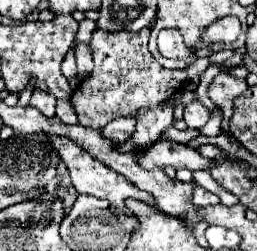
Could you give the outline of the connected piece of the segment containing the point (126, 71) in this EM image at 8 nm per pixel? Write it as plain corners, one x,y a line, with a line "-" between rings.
96,29
92,33
90,49
94,57
94,71
70,97
70,103
78,117
76,125
102,129
112,119
134,117
142,107
154,107
168,101
178,89
182,89
186,79
202,75
210,65
210,59
200,59
186,69
166,69
148,51
148,35
150,29
142,29
140,33
106,33

